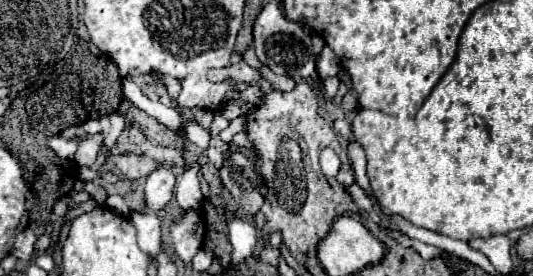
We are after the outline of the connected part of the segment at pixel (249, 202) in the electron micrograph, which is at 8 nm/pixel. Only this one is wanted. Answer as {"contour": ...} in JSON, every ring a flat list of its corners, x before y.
{"contour":[[232,152,230,160,224,164,224,168,218,172,222,186,230,192,232,200,238,204,238,208,248,216,254,218,262,204,264,198,260,194,262,184,254,172,254,166,246,156,240,152]]}

